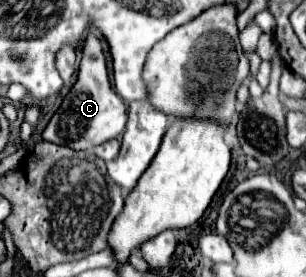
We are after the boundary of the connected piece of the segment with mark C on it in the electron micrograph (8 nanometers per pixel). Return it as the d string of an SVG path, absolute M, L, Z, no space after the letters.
M90 30L84 42L84 48L82 48L78 78L74 86L70 88L70 92L64 96L52 120L48 122L46 130L42 132L42 138L54 144L68 146L72 150L90 150L102 142L120 138L124 134L126 120L128 120L128 108L110 84L100 38L96 30Z

